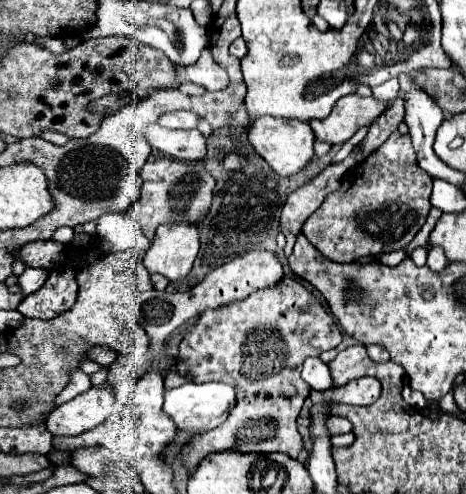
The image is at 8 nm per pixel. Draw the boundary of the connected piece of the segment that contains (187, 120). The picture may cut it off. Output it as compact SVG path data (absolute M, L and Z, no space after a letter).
M166 113L160 117L160 125L168 129L194 129L198 127L200 117L194 113Z

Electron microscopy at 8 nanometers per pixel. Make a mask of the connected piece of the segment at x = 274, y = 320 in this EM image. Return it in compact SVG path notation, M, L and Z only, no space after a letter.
M294 277L282 279L274 287L266 287L262 291L254 291L246 299L238 303L230 303L226 307L216 307L204 311L198 319L196 327L188 331L180 343L180 367L194 383L206 381L222 381L230 383L238 391L238 403L234 411L228 415L224 425L198 435L190 447L182 451L182 459L188 471L194 471L196 465L212 451L218 449L238 449L242 453L286 453L296 459L302 449L302 437L296 429L296 419L304 405L304 399L310 395L310 387L302 383L300 369L302 359L318 357L322 351L334 349L342 343L342 331L334 317L322 307L312 291L308 291Z

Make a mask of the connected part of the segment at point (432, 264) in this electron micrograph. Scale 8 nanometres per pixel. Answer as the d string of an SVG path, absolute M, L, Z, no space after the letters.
M432 247L430 249L430 253L428 253L428 267L432 269L432 271L442 271L444 267L446 267L446 263L448 263L448 259L446 259L446 255L440 251L440 247Z

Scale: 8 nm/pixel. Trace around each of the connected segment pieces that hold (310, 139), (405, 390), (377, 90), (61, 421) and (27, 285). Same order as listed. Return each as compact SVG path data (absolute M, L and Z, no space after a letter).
M260 117L248 131L248 143L256 149L258 155L266 159L266 163L280 175L292 177L306 169L314 157L314 131L308 123L298 123L292 119L276 119L276 117Z
M407 384L403 385L401 395L404 401L412 407L422 409L427 403L422 393L415 390L413 391Z
M392 78L373 87L372 94L380 100L394 100L399 95L399 84L397 78Z
M104 383L78 395L74 401L56 407L50 413L46 427L52 435L80 435L104 423L114 413L114 405L114 389L110 383Z
M26 267L26 271L18 277L18 285L22 289L22 295L28 297L32 295L34 291L38 291L44 281L48 279L48 271L46 269L32 269L32 267Z

